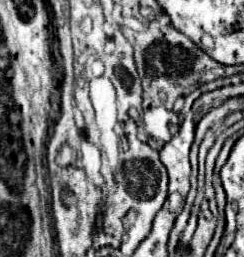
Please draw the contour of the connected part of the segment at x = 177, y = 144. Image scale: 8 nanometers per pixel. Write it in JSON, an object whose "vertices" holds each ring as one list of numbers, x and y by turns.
{"vertices":[[185,118,179,132,161,148,161,162,165,164,169,172,169,194,179,192,185,194,189,192,189,148,193,144,193,132,195,132,195,122,193,118]]}

